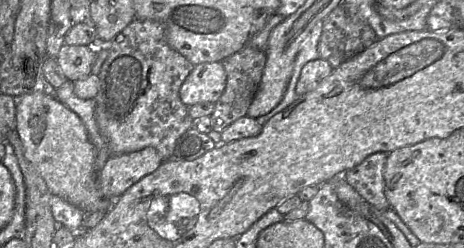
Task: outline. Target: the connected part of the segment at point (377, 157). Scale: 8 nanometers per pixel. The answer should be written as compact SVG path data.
M384 152L371 154L342 175L349 185L379 211L391 208L384 193L383 171L387 156L388 153Z

